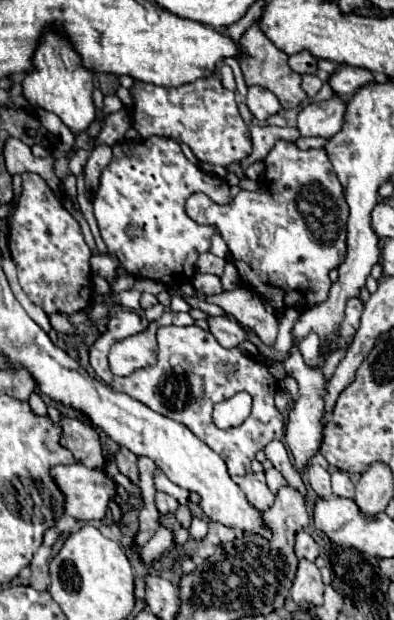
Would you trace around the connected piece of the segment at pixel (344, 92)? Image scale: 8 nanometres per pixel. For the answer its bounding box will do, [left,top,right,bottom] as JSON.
[330,66,378,98]

